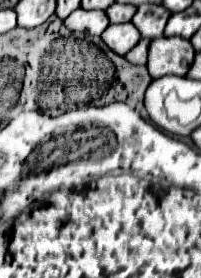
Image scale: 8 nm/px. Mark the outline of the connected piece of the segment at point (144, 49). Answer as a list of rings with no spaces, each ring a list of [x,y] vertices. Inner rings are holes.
[[[142,38],[128,54],[126,58],[132,62],[132,64],[146,64],[146,56],[148,56],[148,46],[150,46],[150,40]]]

